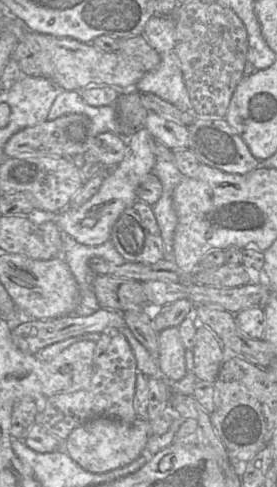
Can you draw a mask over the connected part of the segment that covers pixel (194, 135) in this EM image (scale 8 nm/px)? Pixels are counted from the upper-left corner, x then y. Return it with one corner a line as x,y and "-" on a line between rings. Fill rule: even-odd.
196,116
187,128
189,131
188,149
194,152
200,164
206,164
231,174
246,174
260,166
261,161
251,154
247,144
225,118

